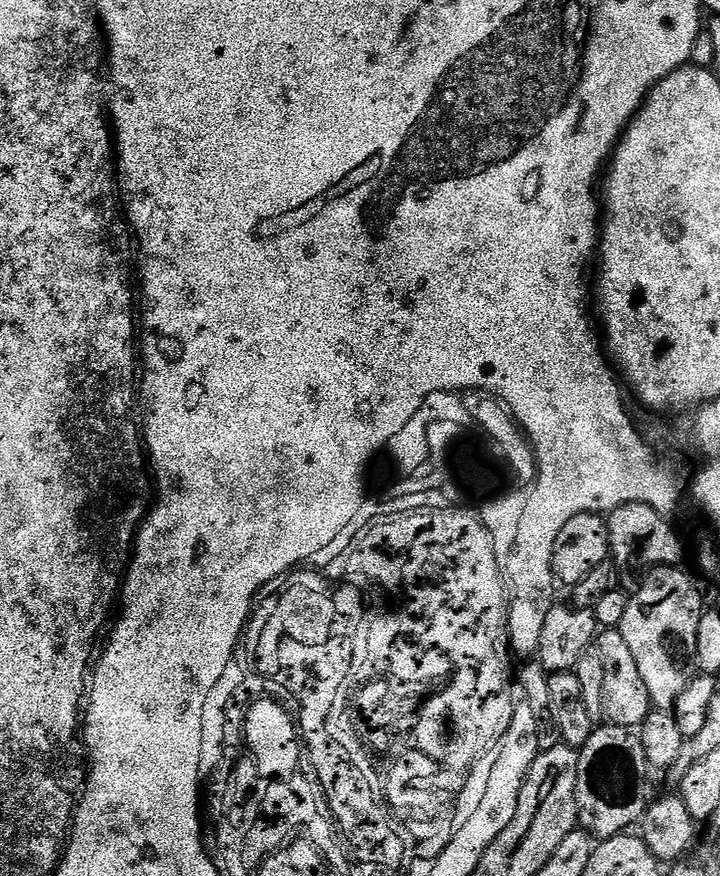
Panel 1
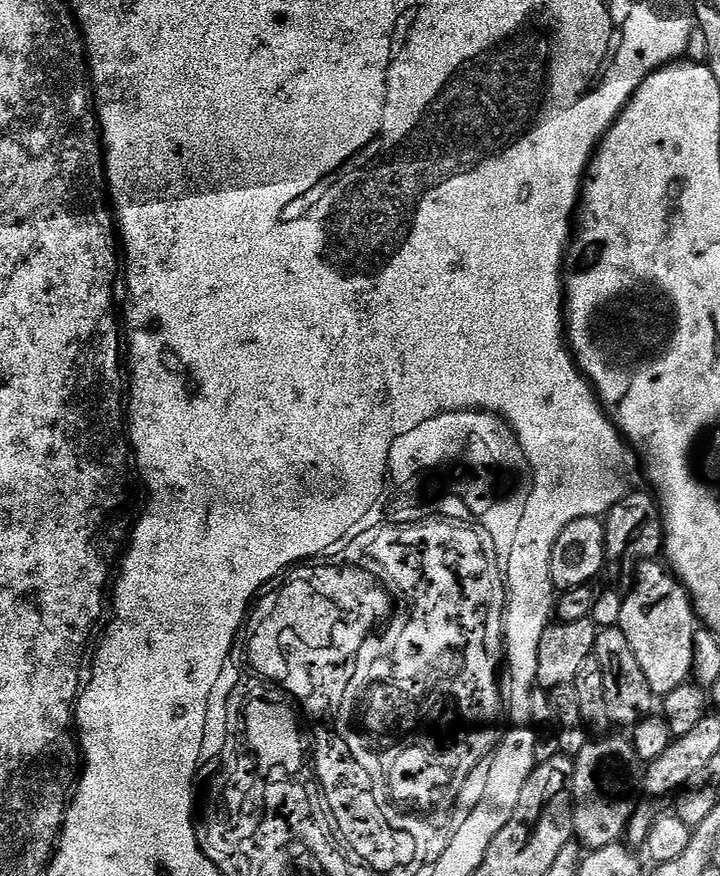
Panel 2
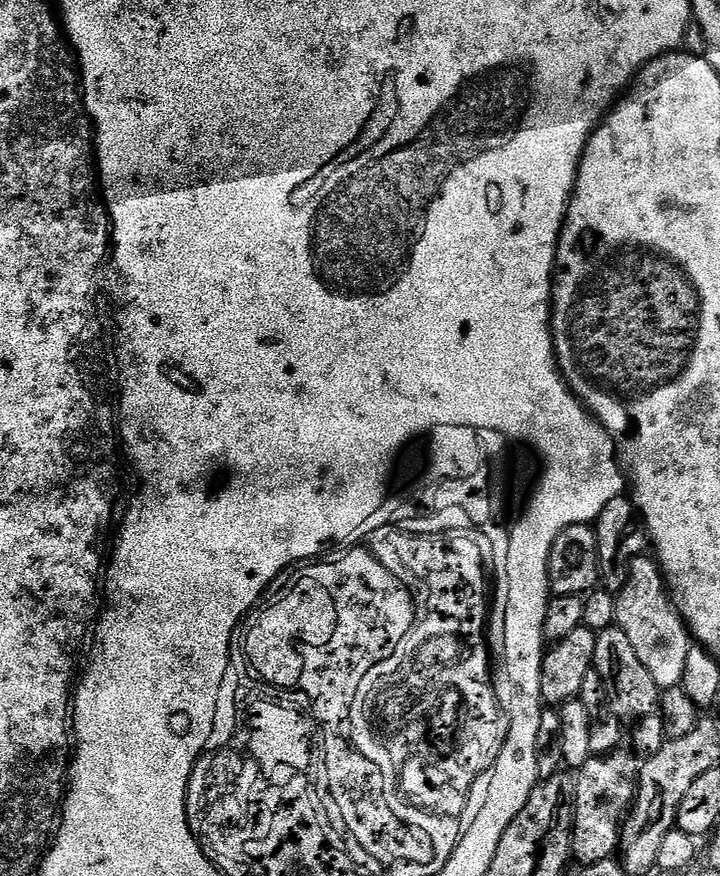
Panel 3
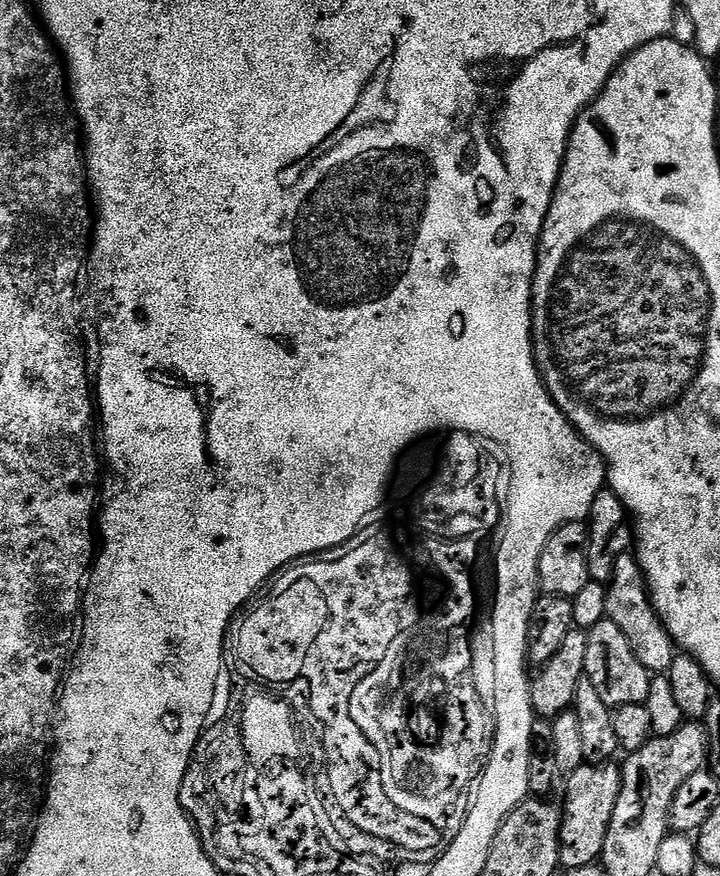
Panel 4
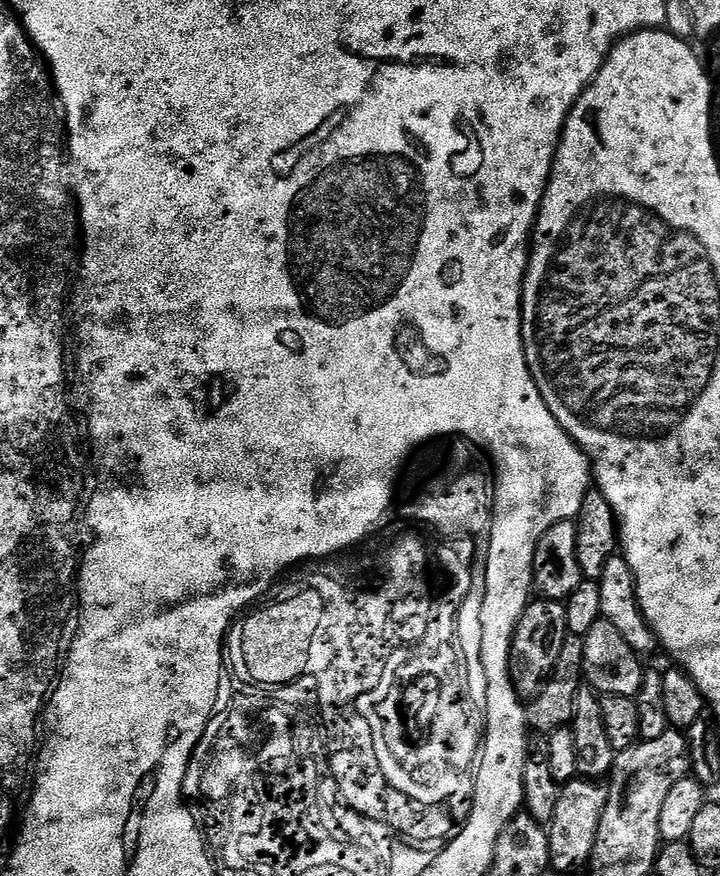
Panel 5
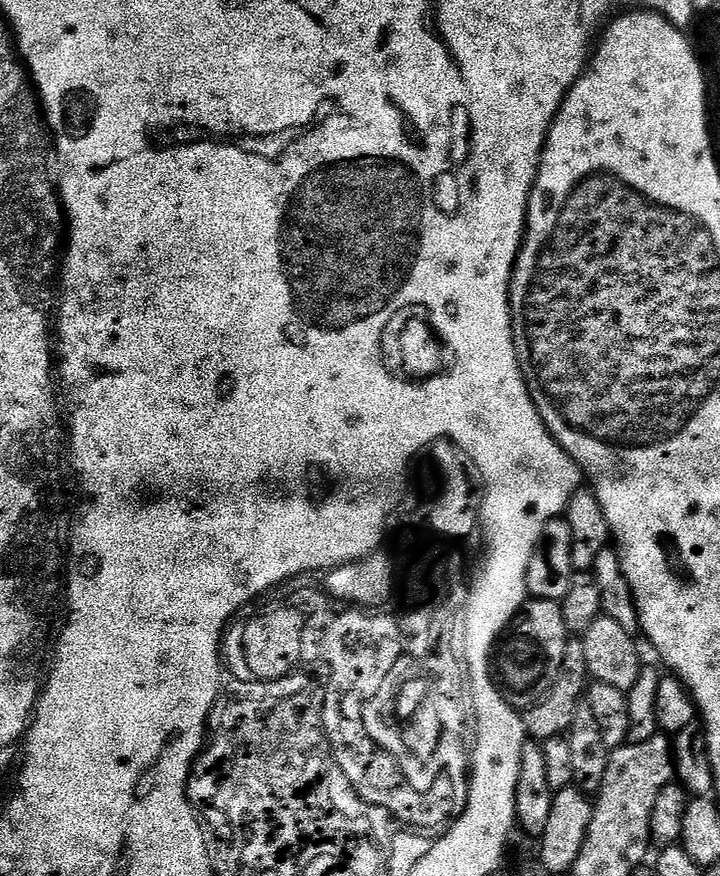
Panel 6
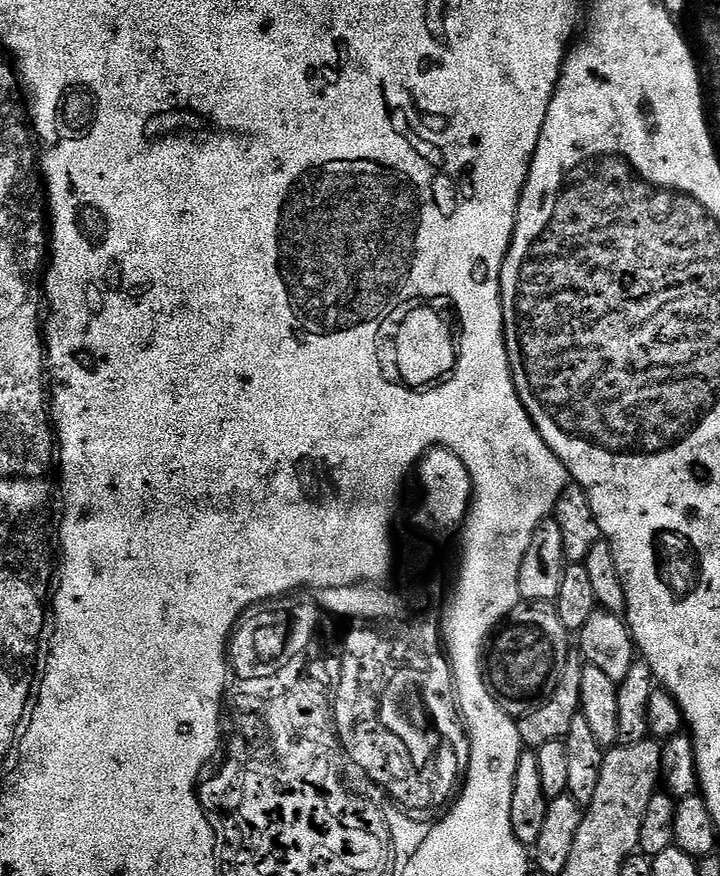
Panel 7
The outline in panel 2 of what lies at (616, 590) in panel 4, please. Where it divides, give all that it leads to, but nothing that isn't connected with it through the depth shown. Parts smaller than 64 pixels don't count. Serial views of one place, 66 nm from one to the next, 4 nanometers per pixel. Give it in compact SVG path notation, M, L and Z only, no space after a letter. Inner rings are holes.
M644 558L635 565L636 581L624 596L618 627L626 634L626 642L630 642L630 650L634 650L646 682L650 682L653 697L662 698L674 686L689 683L698 617L680 579L667 563L658 561Z

